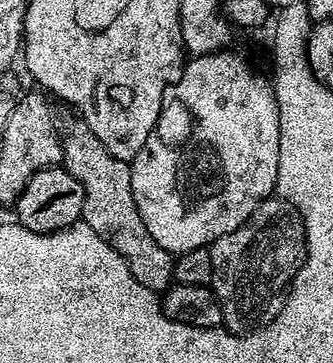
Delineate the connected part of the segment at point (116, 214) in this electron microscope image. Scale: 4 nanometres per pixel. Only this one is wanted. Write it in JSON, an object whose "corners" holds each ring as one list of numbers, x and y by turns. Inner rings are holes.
{"corners":[[78,127,77,132,77,156,66,155,63,167,72,176,85,185,85,197,83,198,83,210,81,220,84,227,90,232,99,234,103,242,107,242,129,264,131,274,135,274,135,282,143,282,147,290,154,294,164,294,174,283,173,261,174,253,163,250,151,238,147,226,143,226,143,218,139,218,139,206,135,206,135,194,131,194,131,170,130,161,115,158,95,138,90,128]]}

